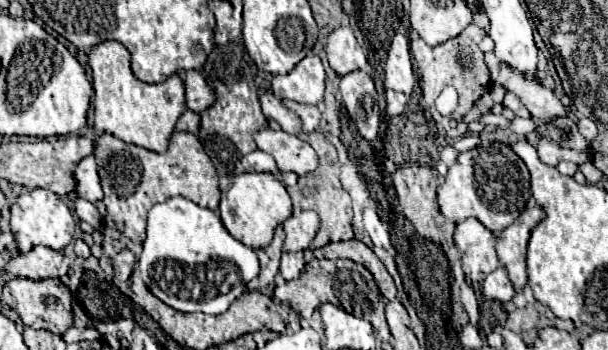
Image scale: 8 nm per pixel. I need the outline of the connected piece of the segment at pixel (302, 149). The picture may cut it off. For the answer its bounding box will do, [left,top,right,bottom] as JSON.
[255,126,317,174]

